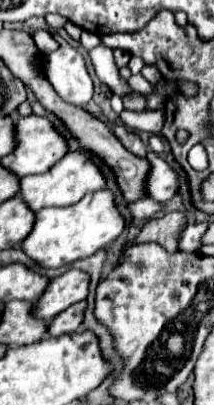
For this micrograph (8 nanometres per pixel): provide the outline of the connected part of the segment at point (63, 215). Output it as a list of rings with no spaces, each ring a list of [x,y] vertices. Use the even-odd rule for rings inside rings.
[[[98,190],[86,194],[80,202],[64,208],[44,208],[36,212],[36,224],[32,234],[22,242],[22,250],[48,268],[68,266],[76,260],[88,258],[106,244],[114,242],[124,230],[124,216],[120,214],[114,194],[110,190]]]

